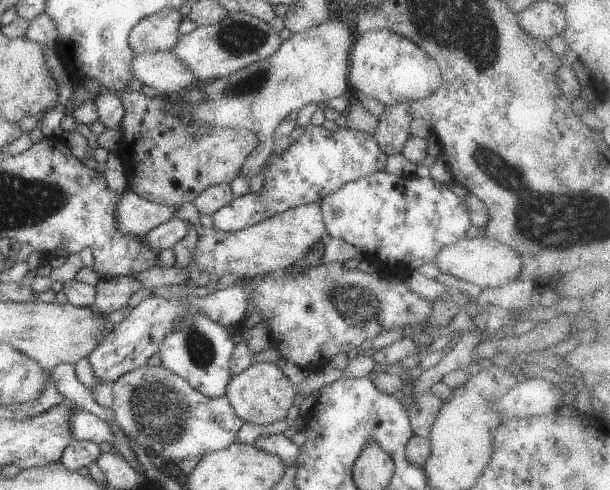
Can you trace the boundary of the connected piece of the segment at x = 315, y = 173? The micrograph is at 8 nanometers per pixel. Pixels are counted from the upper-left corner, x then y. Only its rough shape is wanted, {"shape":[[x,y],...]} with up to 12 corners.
{"shape":[[308,124],[260,192],[212,214],[237,232],[383,171],[374,135]]}

